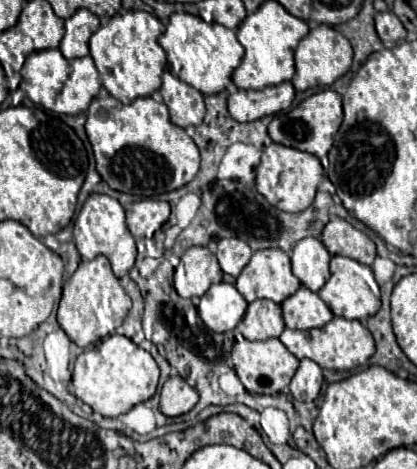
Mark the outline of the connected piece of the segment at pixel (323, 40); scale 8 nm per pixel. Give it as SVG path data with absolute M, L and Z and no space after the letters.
M320 25L312 29L296 49L296 75L292 79L292 85L296 87L296 91L332 85L338 77L342 77L346 71L350 70L350 65L352 65L352 47L348 39L340 31L328 25Z

